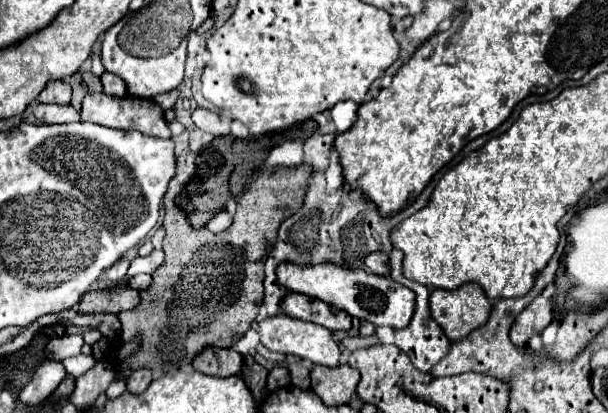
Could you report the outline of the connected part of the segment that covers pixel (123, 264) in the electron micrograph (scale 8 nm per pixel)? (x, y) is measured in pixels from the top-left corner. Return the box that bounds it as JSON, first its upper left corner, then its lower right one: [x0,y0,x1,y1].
[107,259,131,283]

